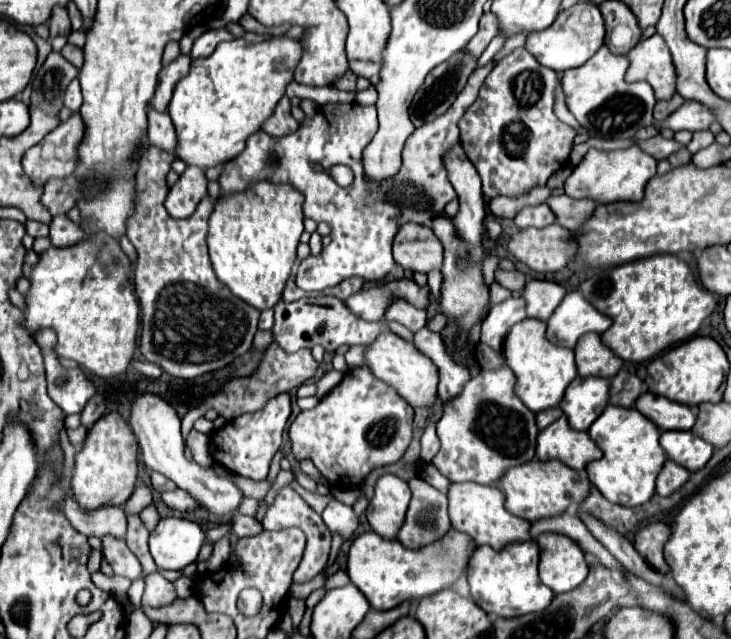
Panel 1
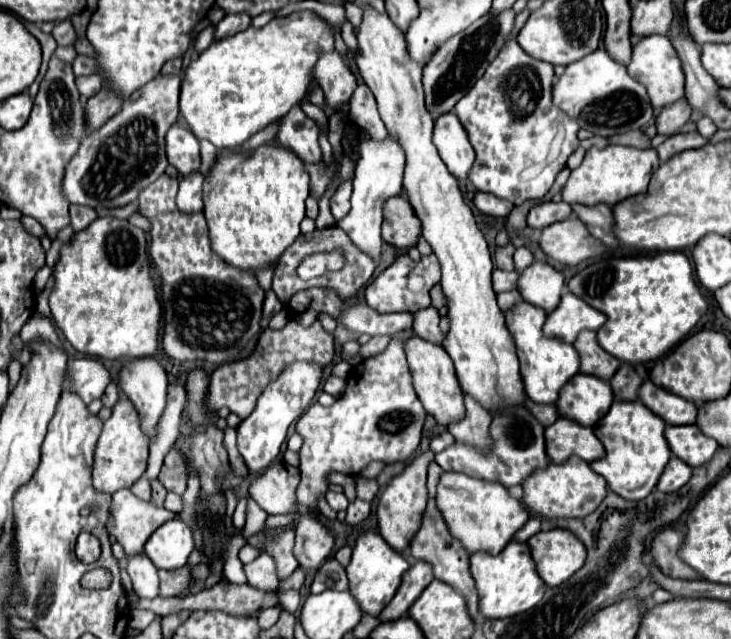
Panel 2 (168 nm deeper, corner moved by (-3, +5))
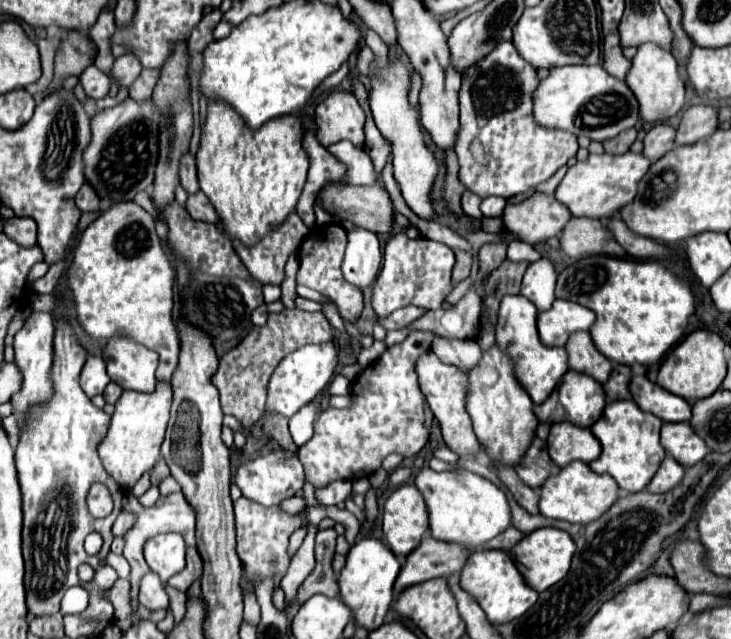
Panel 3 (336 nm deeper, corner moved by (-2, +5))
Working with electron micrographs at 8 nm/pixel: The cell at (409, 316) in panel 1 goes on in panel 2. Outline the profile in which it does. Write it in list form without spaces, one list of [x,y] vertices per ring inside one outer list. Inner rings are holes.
[[[430,306],[430,308],[414,312],[414,326],[412,328],[414,328],[416,336],[420,336],[420,338],[424,338],[424,340],[428,340],[432,344],[442,346],[446,334],[440,330],[438,322],[440,322],[440,314],[438,314],[438,310],[434,306]]]

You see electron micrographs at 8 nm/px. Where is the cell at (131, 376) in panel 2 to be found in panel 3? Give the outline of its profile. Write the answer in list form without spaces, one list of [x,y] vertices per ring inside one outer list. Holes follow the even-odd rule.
[[[119,336],[107,342],[103,350],[103,360],[107,364],[109,378],[123,390],[145,394],[155,392],[155,370],[159,366],[159,356],[149,348]]]

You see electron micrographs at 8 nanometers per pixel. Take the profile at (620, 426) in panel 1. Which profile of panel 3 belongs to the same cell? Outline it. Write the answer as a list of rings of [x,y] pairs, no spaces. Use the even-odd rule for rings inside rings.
[[[615,400],[615,404],[609,402],[603,416],[591,426],[591,432],[603,446],[601,456],[589,464],[591,470],[613,476],[621,490],[645,490],[665,458],[665,448],[659,442],[661,424],[663,422],[657,416],[643,412],[633,400]]]

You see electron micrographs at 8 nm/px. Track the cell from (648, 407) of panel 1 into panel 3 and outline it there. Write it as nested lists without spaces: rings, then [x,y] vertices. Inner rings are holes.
[[[633,376],[631,380],[631,396],[645,412],[659,416],[663,422],[687,422],[691,420],[691,406],[681,396],[659,388],[659,384],[651,382],[645,376]]]

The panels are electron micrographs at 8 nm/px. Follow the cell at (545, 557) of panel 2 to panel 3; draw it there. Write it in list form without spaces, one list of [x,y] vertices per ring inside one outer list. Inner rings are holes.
[[[539,528],[531,534],[527,534],[513,550],[511,550],[513,558],[525,566],[525,580],[527,584],[537,590],[543,592],[549,586],[557,584],[571,568],[571,558],[575,554],[575,542],[573,538],[565,532],[565,530],[557,530],[557,528]]]

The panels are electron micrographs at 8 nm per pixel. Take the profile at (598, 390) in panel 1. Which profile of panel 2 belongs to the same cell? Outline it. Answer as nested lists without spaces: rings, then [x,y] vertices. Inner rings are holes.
[[[574,374],[556,400],[558,414],[584,426],[596,426],[612,406],[612,388],[608,382],[588,374]]]

